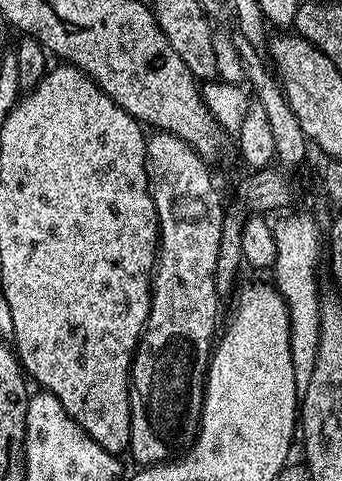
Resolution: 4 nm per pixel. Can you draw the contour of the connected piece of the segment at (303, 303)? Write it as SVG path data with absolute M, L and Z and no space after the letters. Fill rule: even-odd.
M313 213L288 214L283 218L273 219L273 234L275 236L275 260L272 267L273 285L277 286L280 296L285 300L290 313L290 347L292 348L292 369L296 371L296 388L300 392L308 388L308 380L312 380L312 368L316 368L316 356L320 344L320 304L322 298L318 294L318 261L324 258L324 234Z

